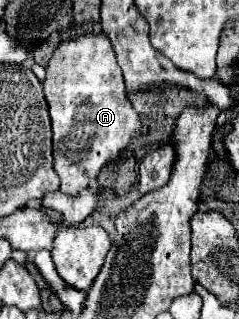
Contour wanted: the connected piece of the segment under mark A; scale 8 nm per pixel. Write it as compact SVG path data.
M104 33L98 35L80 35L68 41L62 41L54 55L50 57L50 63L46 67L46 79L42 81L44 95L48 101L50 121L52 121L52 145L54 145L54 169L58 171L58 177L62 181L60 191L68 195L78 195L82 189L90 187L96 181L98 171L116 159L124 149L128 149L132 137L140 133L140 117L132 109L120 65L116 61L116 55L112 51L110 39Z

